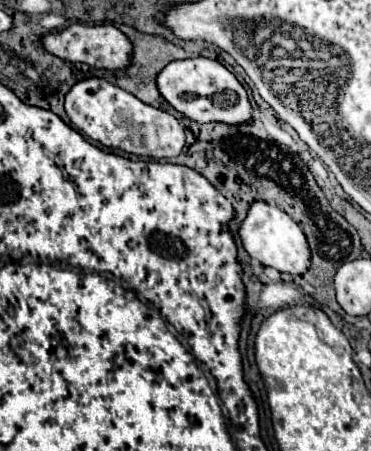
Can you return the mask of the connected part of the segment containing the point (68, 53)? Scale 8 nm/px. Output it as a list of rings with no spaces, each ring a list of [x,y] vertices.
[[[80,24],[69,25],[61,31],[51,31],[41,37],[45,51],[53,53],[55,57],[71,63],[87,63],[97,69],[125,69],[133,65],[133,45],[125,33],[121,33],[113,25]]]

